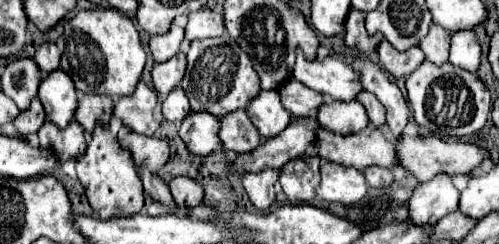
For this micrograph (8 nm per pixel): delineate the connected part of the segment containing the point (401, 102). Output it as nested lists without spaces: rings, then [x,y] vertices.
[[[353,57],[351,65],[353,65],[353,69],[357,69],[361,73],[363,89],[375,93],[377,99],[383,103],[383,107],[387,111],[387,125],[389,125],[391,133],[399,139],[399,135],[409,119],[409,107],[407,107],[407,101],[405,101],[401,89],[397,87],[397,83],[393,79],[389,79],[389,75],[377,63],[373,63],[367,57]]]

